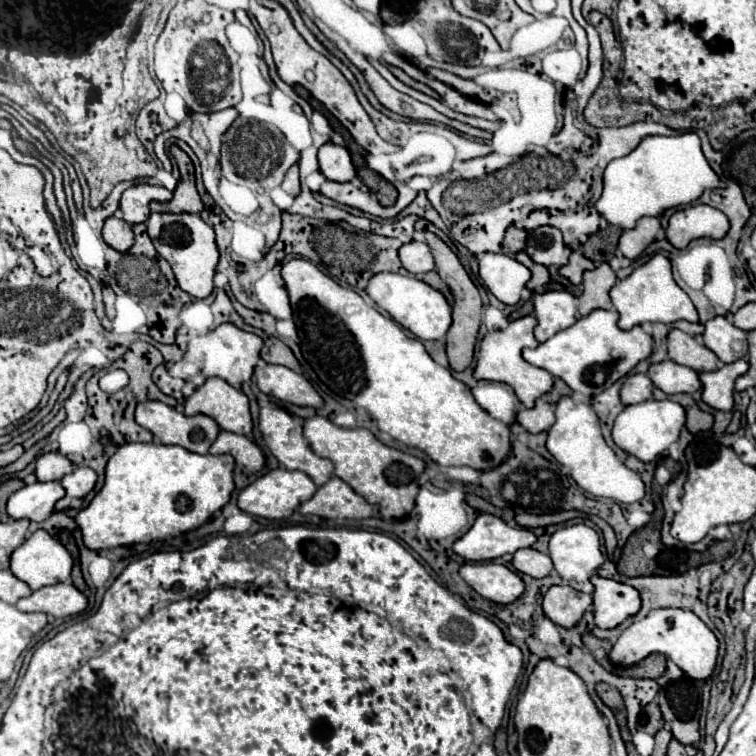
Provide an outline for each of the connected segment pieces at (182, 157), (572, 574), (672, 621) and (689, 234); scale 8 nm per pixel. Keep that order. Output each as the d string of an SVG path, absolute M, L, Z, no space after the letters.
M170 146L170 154L174 154L174 160L178 164L180 170L180 182L174 190L174 198L170 202L152 202L150 210L152 212L172 212L172 214L180 214L180 212L188 212L188 214L198 214L204 210L202 198L196 190L194 184L194 164L188 158L186 152L182 152L178 146Z
M584 524L558 528L550 536L550 558L564 584L568 584L580 592L586 592L586 594L594 592L594 586L590 584L590 576L596 574L596 570L604 562L604 556L600 550L600 536L596 530L592 530L590 526L584 526Z
M662 608L662 610L652 610L644 620L628 626L612 646L608 658L614 666L626 668L640 662L652 652L660 652L666 658L670 658L688 678L706 680L716 668L718 640L714 632L694 612L680 608Z
M694 204L672 214L666 228L666 240L682 250L696 238L720 240L726 236L728 228L728 218L720 210L706 204Z

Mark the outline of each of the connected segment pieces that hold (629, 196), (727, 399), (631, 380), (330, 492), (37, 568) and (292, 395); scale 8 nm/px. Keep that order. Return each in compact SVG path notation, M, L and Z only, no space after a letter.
M696 132L676 136L646 136L636 150L612 160L604 170L604 192L596 210L614 226L628 230L644 216L660 216L662 210L690 204L704 190L722 188L722 180L710 168Z
M736 360L732 364L724 364L718 370L702 372L702 400L714 410L732 410L734 404L734 380L748 370L746 360Z
M630 374L622 386L620 396L622 396L622 402L630 406L630 404L640 404L650 400L652 390L654 390L654 384L646 374Z
M332 476L316 494L300 504L302 514L316 514L322 518L370 518L378 516L378 508L368 504L344 480Z
M36 530L22 546L12 552L10 570L32 590L66 582L72 570L68 550L46 530Z
M267 363L258 365L254 370L254 380L264 394L282 402L312 408L322 408L324 404L314 386L302 374L296 374L286 366Z

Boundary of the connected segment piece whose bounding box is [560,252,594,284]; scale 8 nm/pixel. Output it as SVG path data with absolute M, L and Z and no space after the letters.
M572 252L570 254L570 260L564 268L560 268L560 275L564 278L568 278L572 284L580 284L582 282L582 274L586 270L592 270L594 268L594 262L588 260L584 254L580 252Z

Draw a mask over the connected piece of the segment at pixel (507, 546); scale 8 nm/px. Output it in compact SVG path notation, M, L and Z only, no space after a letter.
M480 514L472 528L454 542L454 552L466 560L494 560L504 554L514 554L518 548L528 548L536 536L526 528L505 522L492 514Z

